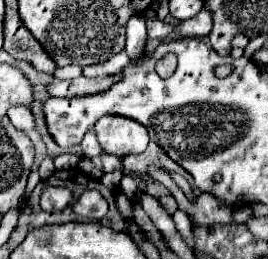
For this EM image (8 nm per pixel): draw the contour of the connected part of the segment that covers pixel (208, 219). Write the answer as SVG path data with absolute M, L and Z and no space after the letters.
M149 167L149 175L151 175L153 181L159 181L159 183L167 185L171 195L177 199L179 209L185 211L191 217L191 221L197 221L197 225L201 225L201 223L209 225L209 223L229 223L229 221L233 221L231 219L231 211L233 209L227 203L219 201L213 193L201 193L197 197L197 203L189 203L187 197L183 195L183 191L177 185L173 185L175 181L169 179L167 173L157 171L155 167Z

